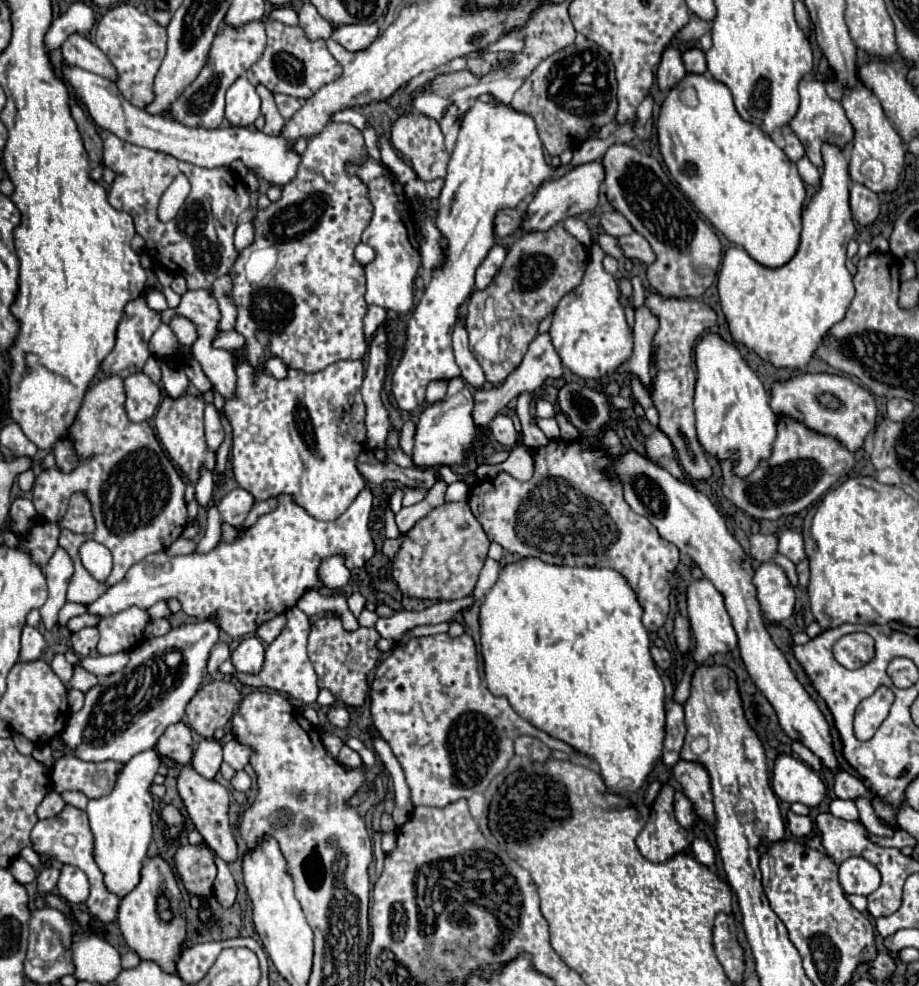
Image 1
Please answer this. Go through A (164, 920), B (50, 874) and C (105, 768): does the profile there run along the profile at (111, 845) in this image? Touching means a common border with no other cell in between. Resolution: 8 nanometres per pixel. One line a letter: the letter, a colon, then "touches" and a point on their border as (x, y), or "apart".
A: touches (138, 882)
B: apart
C: touches (112, 788)

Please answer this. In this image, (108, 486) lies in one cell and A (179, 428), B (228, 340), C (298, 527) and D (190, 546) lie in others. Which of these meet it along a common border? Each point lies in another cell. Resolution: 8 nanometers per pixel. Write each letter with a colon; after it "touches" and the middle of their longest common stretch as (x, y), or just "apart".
A: touches (167, 453)
B: apart
C: touches (124, 575)
D: touches (172, 542)

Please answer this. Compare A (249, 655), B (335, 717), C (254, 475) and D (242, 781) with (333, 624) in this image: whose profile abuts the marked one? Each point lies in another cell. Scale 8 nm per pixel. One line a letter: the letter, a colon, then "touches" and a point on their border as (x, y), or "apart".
A: apart
B: touches (342, 702)
C: apart
D: apart

